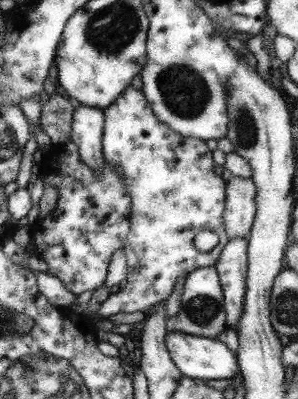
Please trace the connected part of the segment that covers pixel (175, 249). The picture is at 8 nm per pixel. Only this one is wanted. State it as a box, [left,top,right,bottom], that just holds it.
[82,85,227,320]

